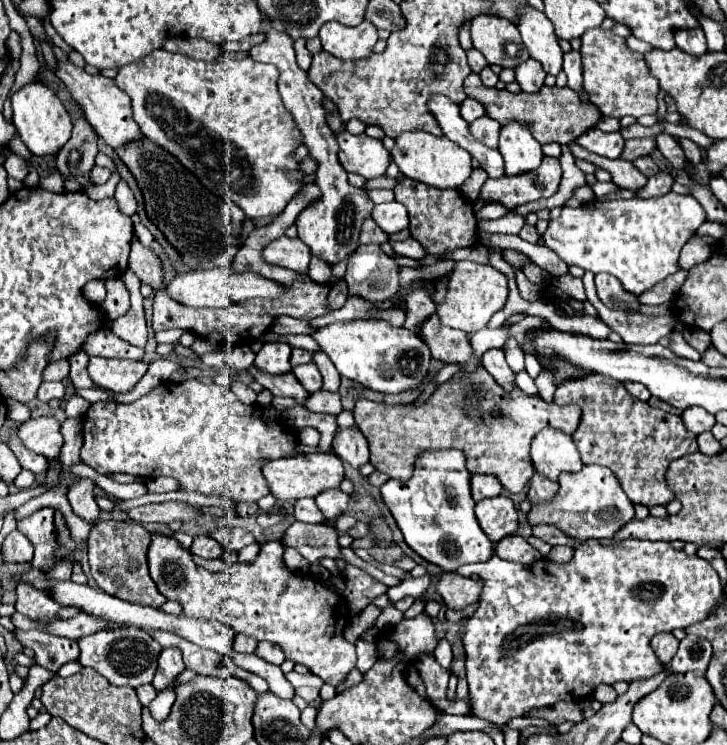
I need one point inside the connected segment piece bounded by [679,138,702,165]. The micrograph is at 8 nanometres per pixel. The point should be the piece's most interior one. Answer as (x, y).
(691, 150)

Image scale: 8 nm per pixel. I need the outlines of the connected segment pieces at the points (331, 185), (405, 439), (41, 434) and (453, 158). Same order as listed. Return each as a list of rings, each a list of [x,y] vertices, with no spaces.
[[[262,13],[262,29],[266,33],[266,41],[260,45],[254,45],[250,49],[250,57],[260,63],[272,63],[280,71],[278,79],[278,91],[282,95],[284,107],[294,119],[294,127],[300,133],[302,145],[308,149],[310,157],[316,161],[316,173],[314,173],[314,185],[320,189],[320,197],[310,203],[308,207],[302,209],[302,213],[296,219],[298,227],[298,237],[312,249],[312,255],[322,257],[328,263],[338,263],[346,259],[358,245],[358,233],[362,223],[370,217],[374,203],[370,201],[368,193],[360,187],[354,187],[348,183],[346,171],[338,161],[338,149],[336,149],[336,139],[332,137],[332,131],[326,125],[326,109],[324,109],[324,93],[320,91],[318,85],[314,85],[304,69],[298,67],[296,63],[296,53],[294,53],[294,39],[286,33],[280,33],[274,29],[270,17]]]
[[[484,369],[472,373],[456,373],[446,383],[438,385],[436,391],[422,405],[386,405],[378,401],[358,399],[354,407],[354,421],[370,443],[370,463],[376,471],[386,473],[392,479],[408,481],[412,477],[412,465],[422,451],[436,449],[462,449],[466,453],[466,467],[470,473],[490,473],[500,479],[506,491],[520,493],[532,479],[532,459],[530,459],[530,441],[534,435],[546,427],[558,429],[566,435],[572,435],[582,419],[582,409],[578,405],[556,405],[544,401],[538,393],[526,395],[520,387],[514,391],[504,391],[496,379]]]
[[[38,417],[24,421],[18,429],[18,439],[24,443],[26,449],[44,455],[48,459],[60,455],[64,443],[60,435],[60,423],[52,417]]]
[[[426,131],[402,133],[396,137],[396,145],[390,155],[402,175],[436,189],[458,189],[472,173],[472,155],[466,149],[452,143],[448,137],[436,137]]]

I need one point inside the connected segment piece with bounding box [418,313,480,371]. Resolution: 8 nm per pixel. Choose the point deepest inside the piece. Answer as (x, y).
(447, 345)

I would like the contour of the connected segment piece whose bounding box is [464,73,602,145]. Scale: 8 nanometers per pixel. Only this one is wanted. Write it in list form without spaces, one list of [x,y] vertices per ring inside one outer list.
[[[470,73],[464,81],[464,91],[468,97],[476,97],[484,107],[486,107],[486,115],[496,119],[500,125],[504,125],[504,121],[524,121],[530,125],[532,135],[540,141],[540,143],[548,143],[548,141],[556,141],[560,145],[576,141],[582,133],[586,133],[588,129],[596,127],[596,123],[602,119],[600,109],[582,97],[580,91],[566,87],[548,87],[544,85],[538,93],[510,93],[510,91],[500,91],[496,87],[486,87],[480,81],[478,73]]]

